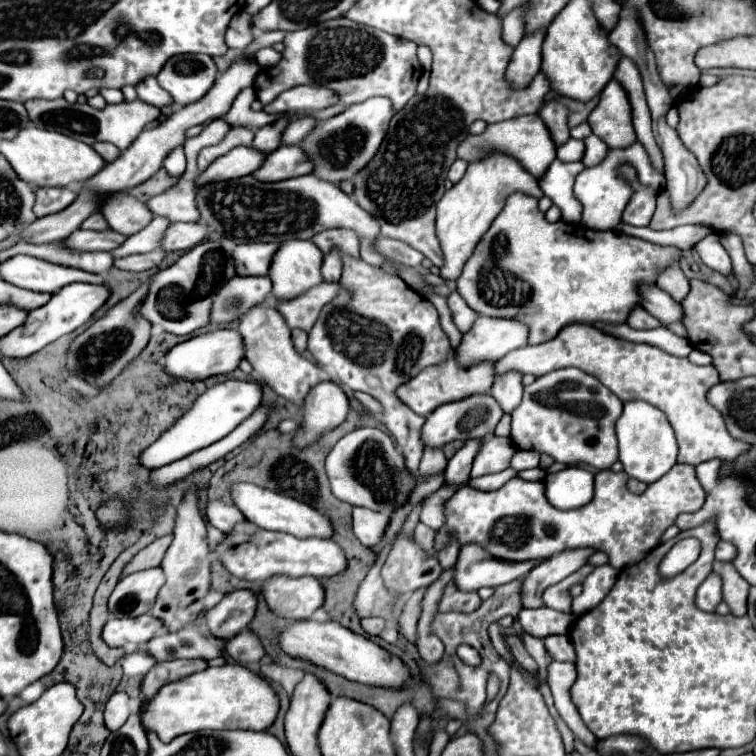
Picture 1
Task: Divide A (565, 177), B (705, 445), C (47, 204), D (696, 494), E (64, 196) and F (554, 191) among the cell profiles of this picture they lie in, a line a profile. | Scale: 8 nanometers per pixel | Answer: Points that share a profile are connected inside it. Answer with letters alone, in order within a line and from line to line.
A F
B
C E
D

